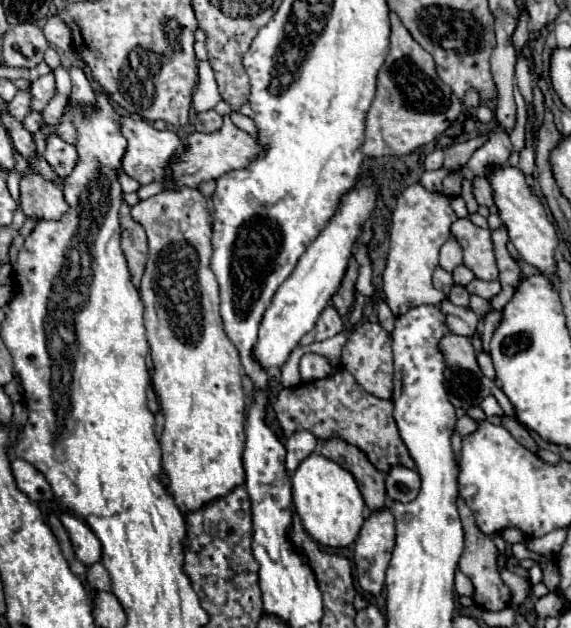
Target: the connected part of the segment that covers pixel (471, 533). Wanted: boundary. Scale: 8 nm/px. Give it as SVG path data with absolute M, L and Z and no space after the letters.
M458 500L458 514L460 514L460 520L462 520L462 526L464 526L464 552L460 556L460 570L472 580L474 584L474 602L476 606L480 606L482 610L504 610L508 604L510 604L510 588L502 582L500 574L498 574L498 548L494 546L492 538L482 534L474 522L474 516L472 516L472 510L466 506L464 500Z

